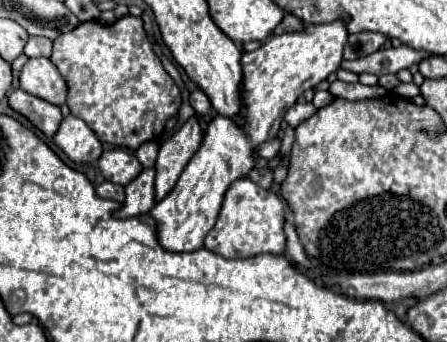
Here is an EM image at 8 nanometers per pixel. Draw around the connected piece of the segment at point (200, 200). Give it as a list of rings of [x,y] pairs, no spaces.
[[[336,18],[328,24],[304,24],[300,32],[272,36],[258,50],[244,52],[242,116],[246,126],[238,128],[230,118],[214,116],[208,124],[202,146],[180,174],[174,190],[150,210],[150,216],[156,220],[156,238],[164,250],[194,252],[202,248],[206,234],[216,224],[224,192],[234,180],[248,176],[254,168],[254,148],[276,138],[286,110],[296,104],[300,94],[316,88],[316,84],[326,80],[330,72],[338,70],[346,40],[346,20]]]

